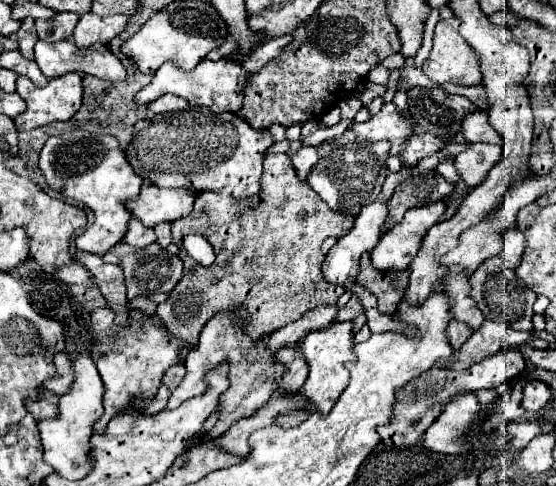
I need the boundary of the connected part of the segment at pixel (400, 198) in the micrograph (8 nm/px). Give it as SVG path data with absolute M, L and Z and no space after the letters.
M428 172L420 176L412 176L396 186L390 198L390 214L382 226L382 232L388 232L394 224L398 224L410 208L428 206L430 202L448 200L454 186L448 184L438 172Z

